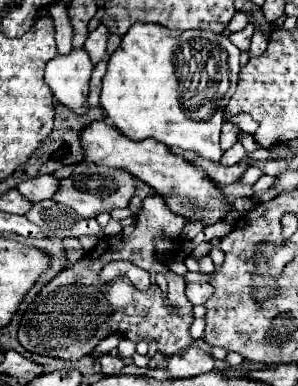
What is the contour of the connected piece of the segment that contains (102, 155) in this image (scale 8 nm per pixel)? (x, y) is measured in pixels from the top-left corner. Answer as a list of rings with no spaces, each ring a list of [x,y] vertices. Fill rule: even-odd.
[[[101,120],[85,128],[85,132],[81,132],[81,140],[85,140],[87,162],[129,170],[133,176],[149,184],[155,190],[155,194],[159,194],[165,200],[171,212],[175,212],[177,216],[183,216],[189,222],[201,220],[205,226],[209,226],[209,224],[221,222],[227,216],[227,212],[233,208],[231,204],[225,202],[223,190],[199,166],[187,162],[179,154],[173,154],[165,144],[153,138],[147,138],[141,142],[129,140],[115,126]]]

